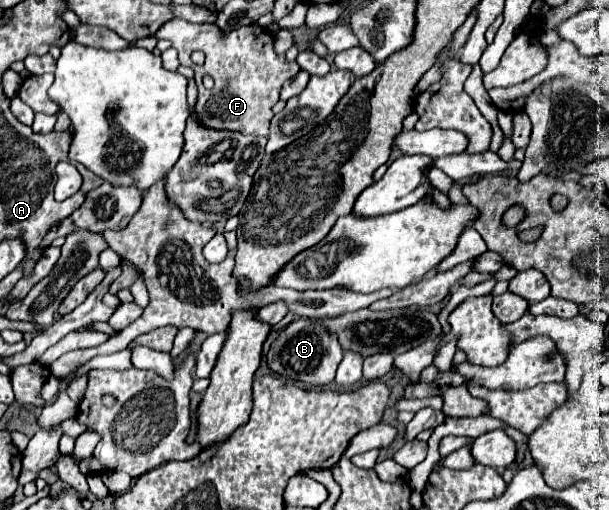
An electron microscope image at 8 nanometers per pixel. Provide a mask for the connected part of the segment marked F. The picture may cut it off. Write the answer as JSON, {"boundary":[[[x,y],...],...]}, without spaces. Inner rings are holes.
{"boundary":[[[171,19],[155,33],[155,37],[169,39],[179,53],[179,63],[195,71],[195,83],[199,89],[195,111],[199,113],[203,125],[215,129],[241,131],[243,135],[263,137],[269,133],[269,121],[273,117],[271,107],[279,101],[279,89],[287,79],[295,77],[295,73],[299,71],[297,63],[289,63],[283,55],[275,55],[273,35],[269,31],[261,27],[247,27],[223,33],[217,25],[211,23],[193,25],[183,19]],[[193,51],[205,53],[203,67],[197,67],[189,59]],[[205,73],[215,79],[213,89],[203,87],[201,79]]]}

